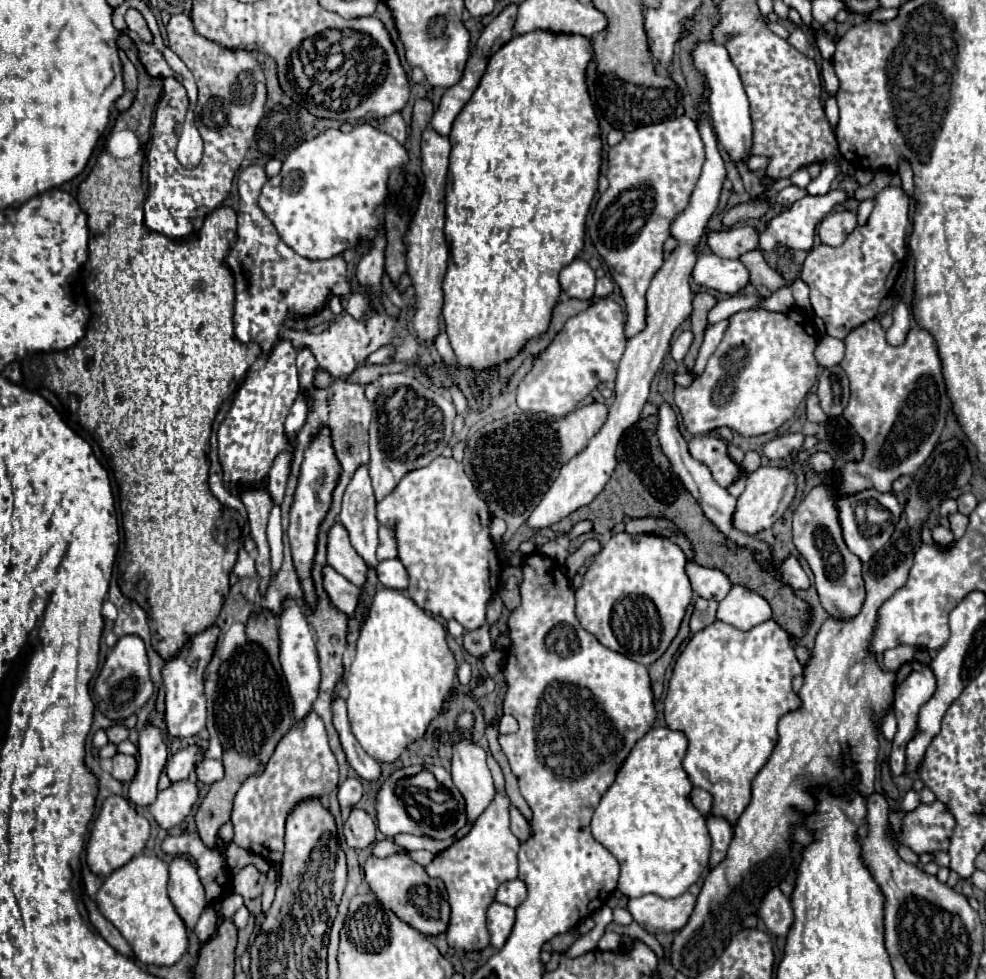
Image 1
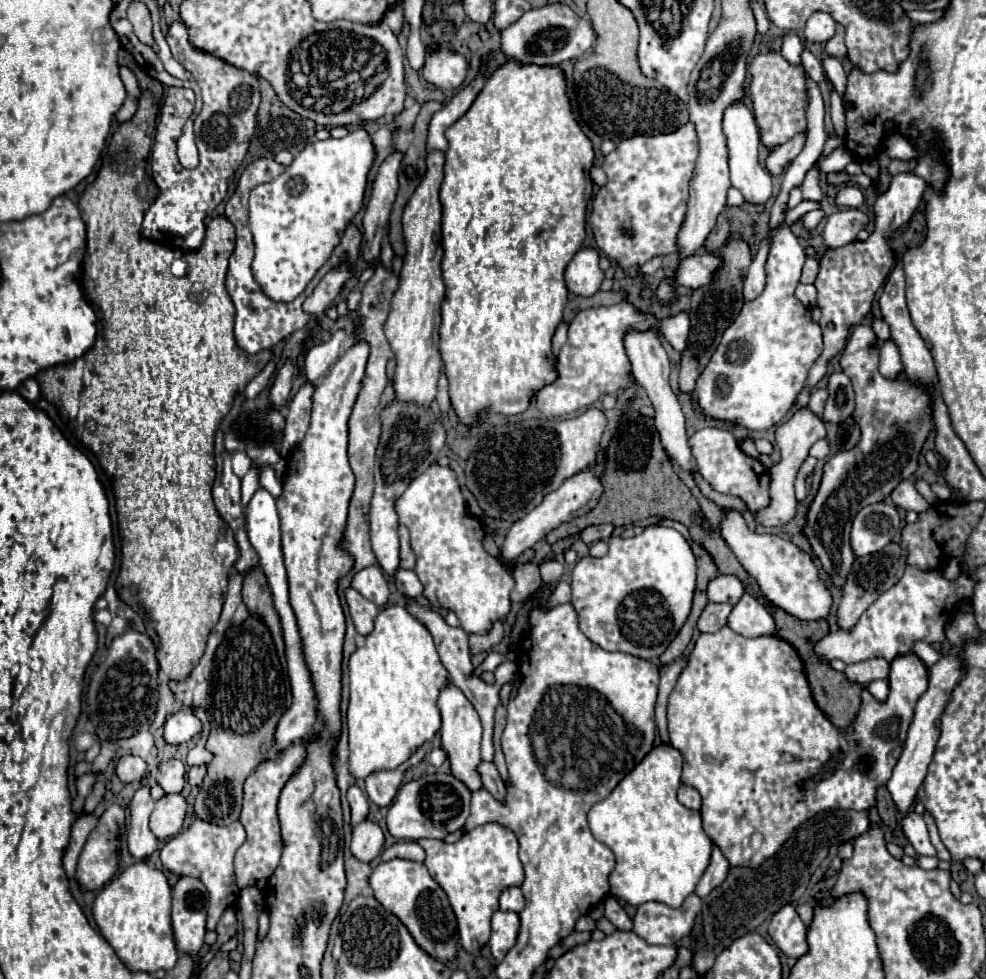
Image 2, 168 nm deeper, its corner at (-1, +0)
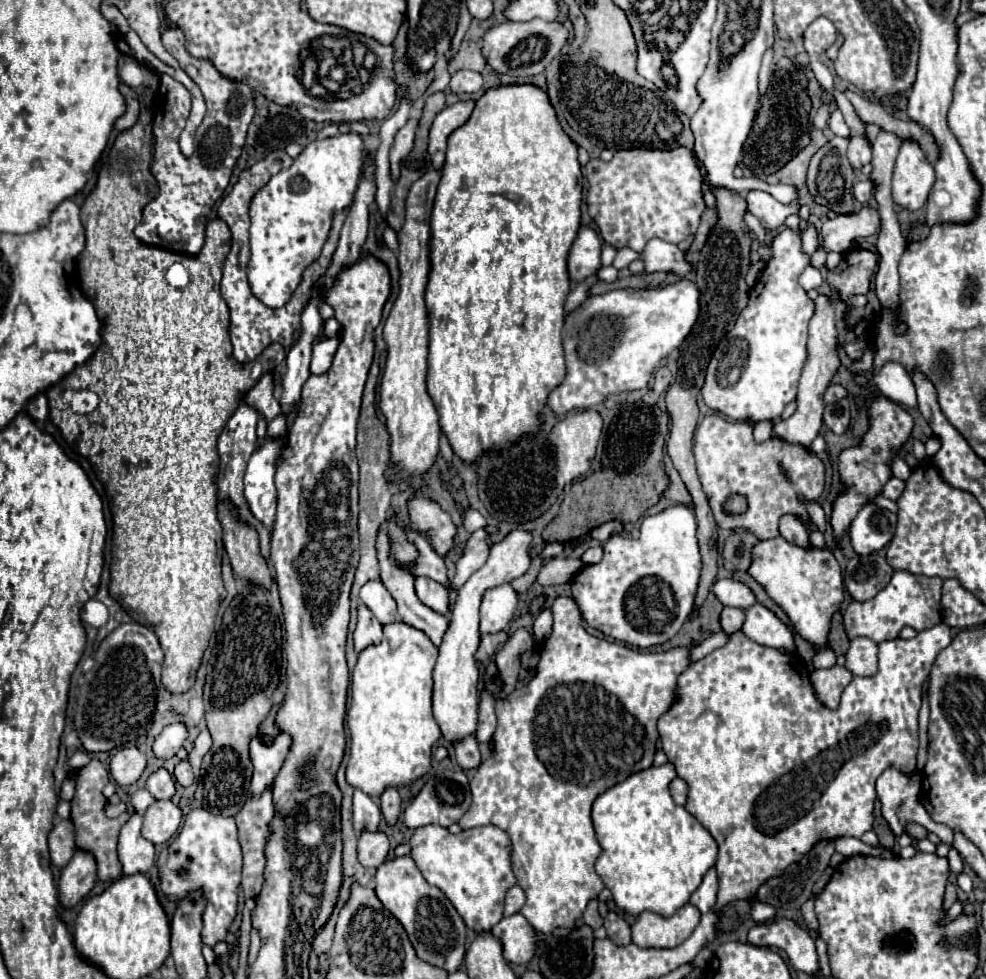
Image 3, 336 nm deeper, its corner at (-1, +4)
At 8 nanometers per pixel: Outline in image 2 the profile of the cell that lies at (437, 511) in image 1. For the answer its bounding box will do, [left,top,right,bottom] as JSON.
[395,465,513,633]

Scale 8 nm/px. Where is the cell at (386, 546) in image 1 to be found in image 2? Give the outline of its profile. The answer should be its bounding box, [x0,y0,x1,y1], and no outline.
[399,525,415,569]

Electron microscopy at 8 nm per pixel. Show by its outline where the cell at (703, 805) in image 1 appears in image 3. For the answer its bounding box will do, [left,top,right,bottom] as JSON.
[669,777,687,805]

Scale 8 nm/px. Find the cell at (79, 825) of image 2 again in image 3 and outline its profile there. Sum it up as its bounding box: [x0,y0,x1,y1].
[48,820,77,868]

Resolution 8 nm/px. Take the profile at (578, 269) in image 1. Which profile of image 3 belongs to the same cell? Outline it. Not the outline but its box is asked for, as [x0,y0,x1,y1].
[569,227,601,281]

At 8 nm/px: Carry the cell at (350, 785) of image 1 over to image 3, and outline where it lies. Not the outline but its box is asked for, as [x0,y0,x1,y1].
[353,791,381,833]

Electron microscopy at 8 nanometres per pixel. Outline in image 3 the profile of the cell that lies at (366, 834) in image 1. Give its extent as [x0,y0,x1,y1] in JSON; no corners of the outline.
[359,833,389,869]

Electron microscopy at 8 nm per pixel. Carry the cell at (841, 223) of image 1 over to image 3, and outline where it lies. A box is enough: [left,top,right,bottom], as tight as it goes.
[810,207,881,269]

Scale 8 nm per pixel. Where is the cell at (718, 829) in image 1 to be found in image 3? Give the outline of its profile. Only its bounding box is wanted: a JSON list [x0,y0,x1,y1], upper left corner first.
[689,869,717,913]

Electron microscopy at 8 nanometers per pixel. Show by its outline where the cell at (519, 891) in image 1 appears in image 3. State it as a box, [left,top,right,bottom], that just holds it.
[503,887,525,917]

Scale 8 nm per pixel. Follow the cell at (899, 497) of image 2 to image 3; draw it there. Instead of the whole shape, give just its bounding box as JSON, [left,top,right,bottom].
[881,477,905,501]

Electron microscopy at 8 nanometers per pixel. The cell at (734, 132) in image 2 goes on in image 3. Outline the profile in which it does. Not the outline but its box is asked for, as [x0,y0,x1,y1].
[747,191,801,231]

